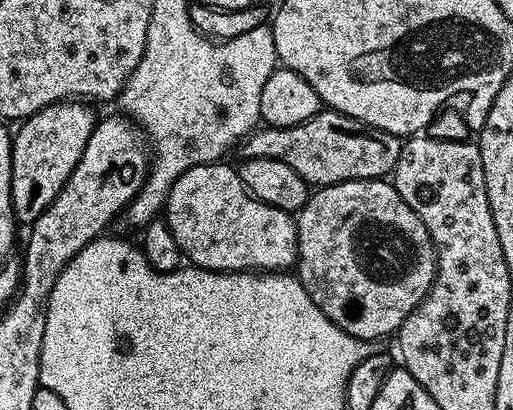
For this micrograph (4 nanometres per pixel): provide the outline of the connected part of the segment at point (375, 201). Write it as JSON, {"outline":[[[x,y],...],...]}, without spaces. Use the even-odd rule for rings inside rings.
{"outline":[[[362,178],[352,182],[338,182],[332,186],[318,187],[308,197],[302,210],[298,211],[295,231],[299,237],[299,257],[297,259],[299,281],[309,292],[313,304],[317,304],[317,308],[321,308],[321,312],[325,312],[325,316],[329,316],[331,322],[336,322],[345,332],[349,332],[349,336],[354,338],[376,340],[375,338],[383,338],[386,334],[394,335],[398,331],[399,325],[422,304],[423,297],[429,292],[435,279],[435,245],[431,243],[429,232],[425,228],[425,224],[421,224],[417,212],[413,212],[413,208],[409,208],[409,204],[405,204],[405,200],[401,200],[401,196],[395,191],[395,187],[390,181]]]}

